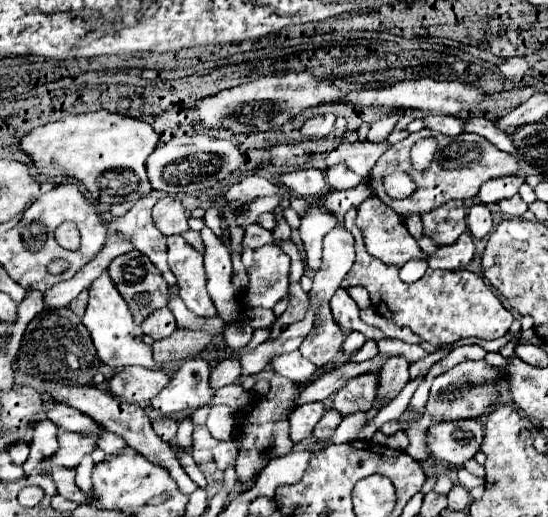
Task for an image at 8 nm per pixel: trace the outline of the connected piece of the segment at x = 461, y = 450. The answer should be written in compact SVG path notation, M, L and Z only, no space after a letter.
M479 419L443 421L429 429L427 445L435 459L449 461L455 467L463 467L481 449L485 429Z

